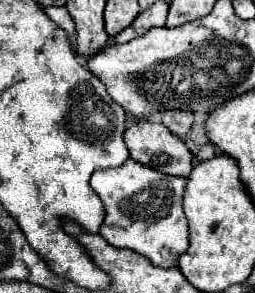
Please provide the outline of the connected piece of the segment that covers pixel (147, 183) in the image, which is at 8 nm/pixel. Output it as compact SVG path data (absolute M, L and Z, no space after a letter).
M128 158L118 168L96 170L90 178L100 196L106 216L98 234L114 248L130 248L148 258L154 266L178 266L178 256L188 248L188 222L182 210L182 196L188 178L166 176Z

